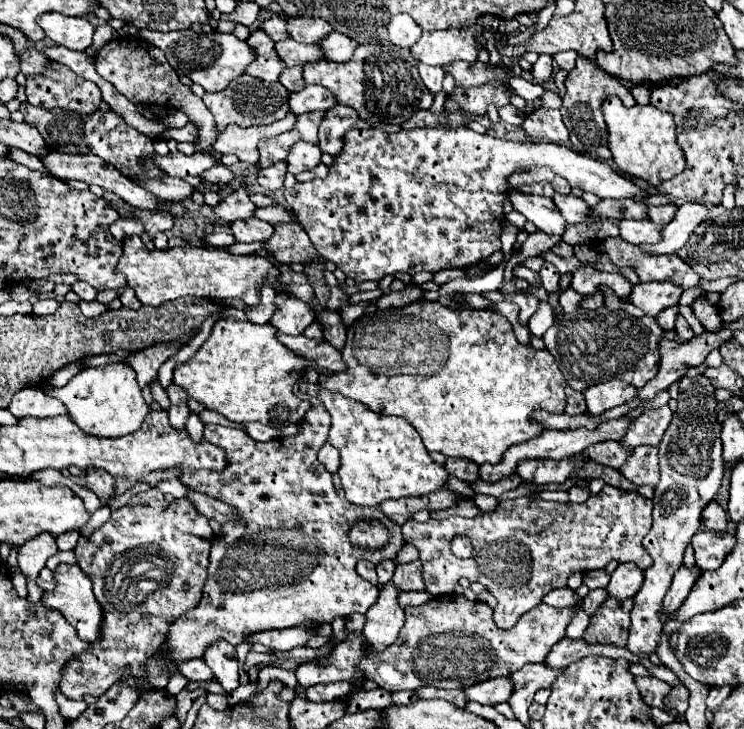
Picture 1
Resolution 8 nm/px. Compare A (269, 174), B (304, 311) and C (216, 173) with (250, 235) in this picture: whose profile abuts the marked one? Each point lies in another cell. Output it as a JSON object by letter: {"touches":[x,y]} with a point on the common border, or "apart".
{"A":"apart","B":"apart","C":"apart"}

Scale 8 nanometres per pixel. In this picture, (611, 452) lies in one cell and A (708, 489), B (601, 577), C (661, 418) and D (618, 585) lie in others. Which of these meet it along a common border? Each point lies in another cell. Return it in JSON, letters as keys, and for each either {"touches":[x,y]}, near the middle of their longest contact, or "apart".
{"A":"apart","B":"apart","C":{"touches":[625,445]},"D":"apart"}

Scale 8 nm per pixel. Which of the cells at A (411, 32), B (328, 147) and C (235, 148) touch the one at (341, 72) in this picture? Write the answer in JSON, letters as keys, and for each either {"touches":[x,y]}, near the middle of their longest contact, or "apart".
{"A":{"touches":[397,45]},"B":{"touches":[357,113]},"C":"apart"}

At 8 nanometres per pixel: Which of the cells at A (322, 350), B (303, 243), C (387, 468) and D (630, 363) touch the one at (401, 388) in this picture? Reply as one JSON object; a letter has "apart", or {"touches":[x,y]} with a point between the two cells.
{"A":{"touches":[345,364]},"B":"apart","C":{"touches":[378,413]},"D":{"touches":[558,365]}}

